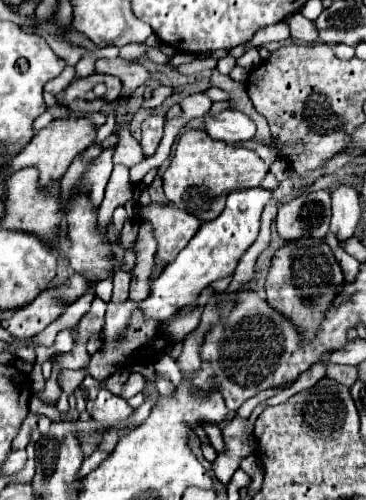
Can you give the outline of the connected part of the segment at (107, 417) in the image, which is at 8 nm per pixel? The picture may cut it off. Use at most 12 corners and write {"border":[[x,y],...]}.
{"border":[[102,388],[88,402],[96,422],[112,428],[128,420],[134,408]]}

